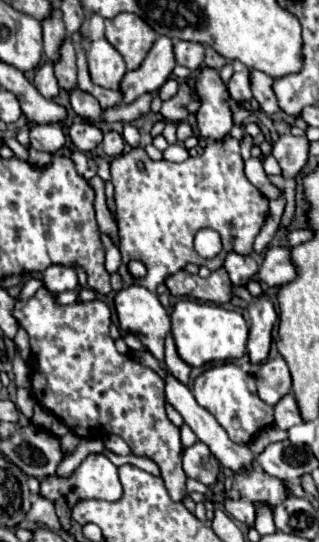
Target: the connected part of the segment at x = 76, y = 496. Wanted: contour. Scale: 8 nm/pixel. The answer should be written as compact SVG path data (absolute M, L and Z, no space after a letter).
M88 454L82 460L82 464L68 478L60 478L56 474L44 478L40 482L38 496L46 498L50 502L58 502L60 498L66 498L68 506L74 508L80 500L108 500L108 502L114 502L114 500L122 498L122 484L118 480L118 468L104 454Z

